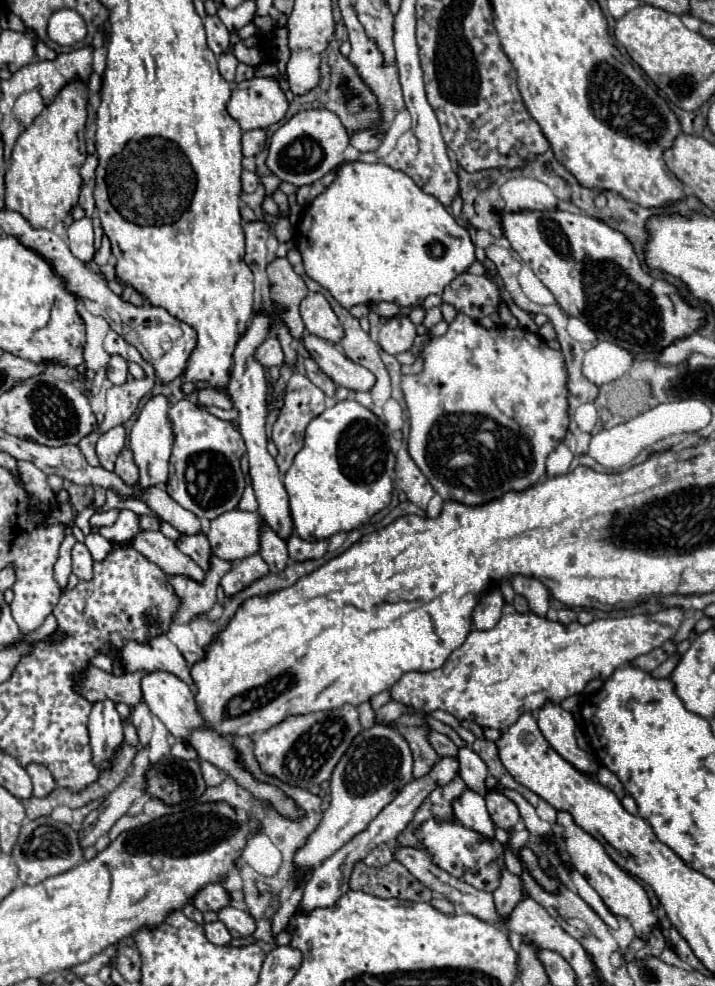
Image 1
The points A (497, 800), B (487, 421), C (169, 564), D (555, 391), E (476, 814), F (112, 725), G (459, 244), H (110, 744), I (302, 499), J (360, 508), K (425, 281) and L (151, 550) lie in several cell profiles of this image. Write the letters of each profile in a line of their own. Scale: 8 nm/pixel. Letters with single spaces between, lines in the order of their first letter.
A
B D
C L
E
F H
G K
I J

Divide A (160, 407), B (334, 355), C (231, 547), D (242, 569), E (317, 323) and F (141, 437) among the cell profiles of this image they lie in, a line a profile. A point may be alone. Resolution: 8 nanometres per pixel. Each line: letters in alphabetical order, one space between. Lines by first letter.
A F
B
C
D
E

